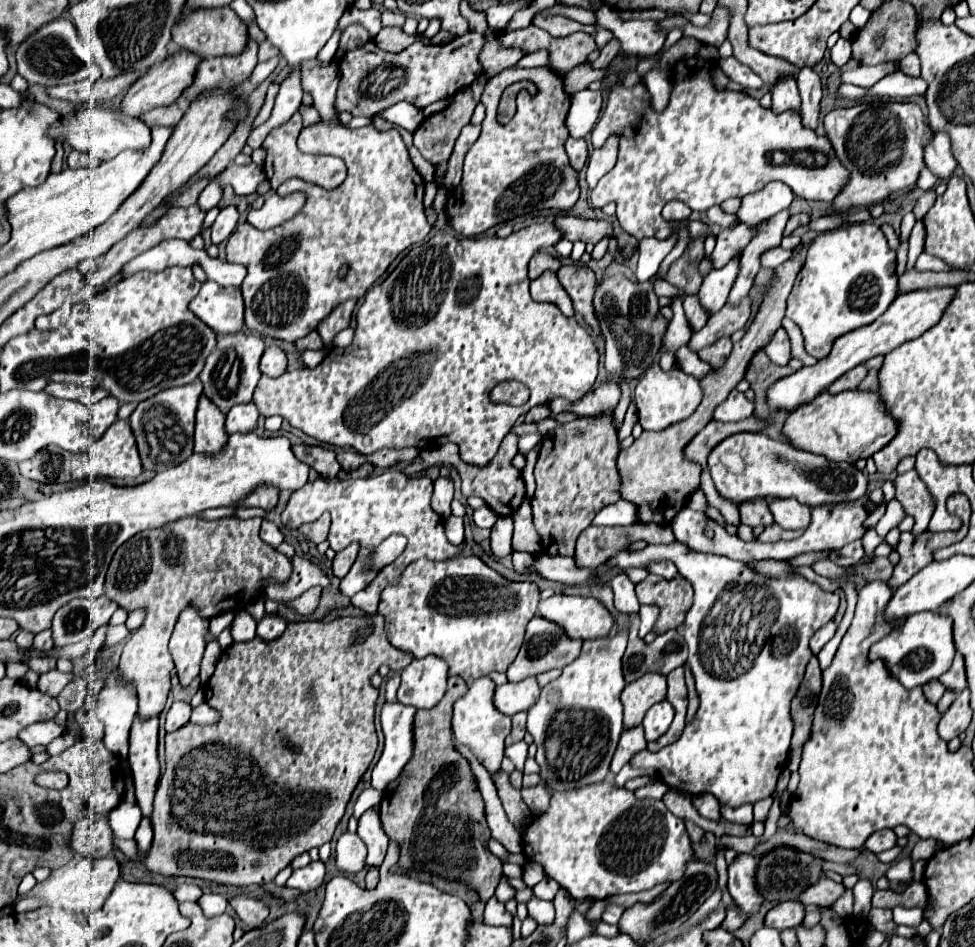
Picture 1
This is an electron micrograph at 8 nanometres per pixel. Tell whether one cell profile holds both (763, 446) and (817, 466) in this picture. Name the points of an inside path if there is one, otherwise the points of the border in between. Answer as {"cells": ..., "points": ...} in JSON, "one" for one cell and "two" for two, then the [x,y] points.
{"cells":"one","points":[[789,455]]}

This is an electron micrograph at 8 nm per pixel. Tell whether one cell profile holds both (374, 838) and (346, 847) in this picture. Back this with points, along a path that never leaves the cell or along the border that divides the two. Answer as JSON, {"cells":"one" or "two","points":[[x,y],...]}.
{"cells":"two","points":[[357,833],[360,836],[360,839],[365,843],[365,848],[367,848],[365,866]]}

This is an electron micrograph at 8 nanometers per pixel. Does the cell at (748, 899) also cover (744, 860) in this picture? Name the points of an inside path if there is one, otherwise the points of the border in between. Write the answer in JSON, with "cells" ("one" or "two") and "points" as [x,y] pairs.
{"cells":"one","points":[[744,881]]}

